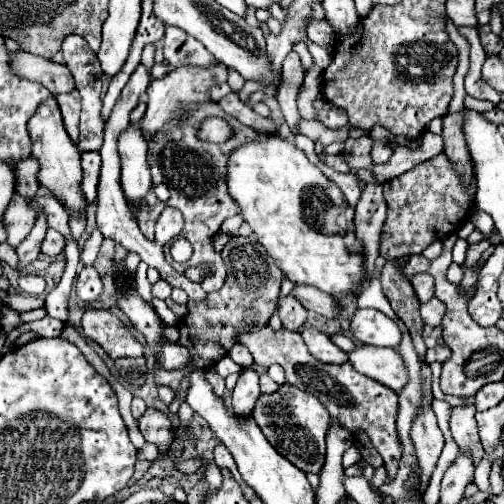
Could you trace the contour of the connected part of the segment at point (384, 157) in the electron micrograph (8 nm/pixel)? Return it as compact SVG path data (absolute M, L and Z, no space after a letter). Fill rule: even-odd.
M373 142L373 150L371 150L371 158L375 164L385 164L391 158L391 146L387 142Z

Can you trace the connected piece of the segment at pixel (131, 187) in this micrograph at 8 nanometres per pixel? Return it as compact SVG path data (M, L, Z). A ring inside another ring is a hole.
M129 124L119 136L119 156L121 156L121 186L129 202L141 200L151 190L151 176L147 156L147 142L141 136L137 124Z

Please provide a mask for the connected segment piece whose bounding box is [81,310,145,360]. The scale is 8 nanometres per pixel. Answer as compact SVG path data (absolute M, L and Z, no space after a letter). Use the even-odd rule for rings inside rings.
M85 310L81 322L83 334L95 340L113 360L123 356L143 356L143 344L125 328L125 324L107 310Z

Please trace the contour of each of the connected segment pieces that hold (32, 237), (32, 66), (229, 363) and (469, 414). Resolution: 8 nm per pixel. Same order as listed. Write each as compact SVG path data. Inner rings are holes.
M41 212L33 230L29 232L29 236L17 246L17 254L19 254L19 266L27 266L31 262L37 260L37 256L41 254L41 242L45 240L45 232L47 232L47 216Z
M17 52L11 54L11 68L27 80L35 80L43 84L53 96L67 94L75 88L73 76L65 64L57 64L51 60L45 60L41 56L29 54L29 52Z
M225 356L223 360L219 360L219 362L215 364L215 372L217 372L221 378L227 378L229 374L237 374L239 370L241 370L241 366L235 364L229 356Z
M473 406L453 408L449 418L449 428L459 448L473 448L473 460L475 464L479 464L483 456L483 448L481 444L477 444L479 434L477 434L477 422L475 422L475 408ZM461 412L465 412L465 416Z

